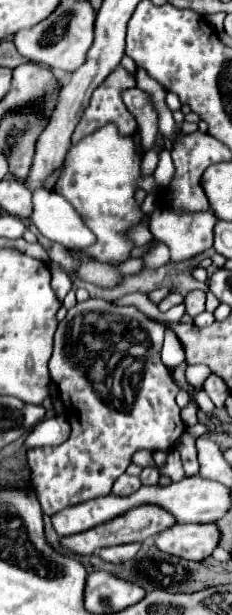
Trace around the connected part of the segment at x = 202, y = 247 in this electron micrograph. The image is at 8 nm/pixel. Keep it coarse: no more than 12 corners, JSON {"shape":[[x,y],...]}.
{"shape":[[158,207],[150,231],[182,263],[212,247],[212,211]]}

